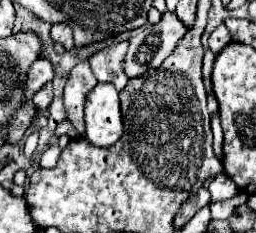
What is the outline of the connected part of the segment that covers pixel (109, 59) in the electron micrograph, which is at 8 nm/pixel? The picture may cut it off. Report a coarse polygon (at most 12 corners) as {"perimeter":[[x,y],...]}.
{"perimeter":[[119,42],[93,54],[89,64],[99,82],[117,90],[129,78],[121,58],[129,42]]}

